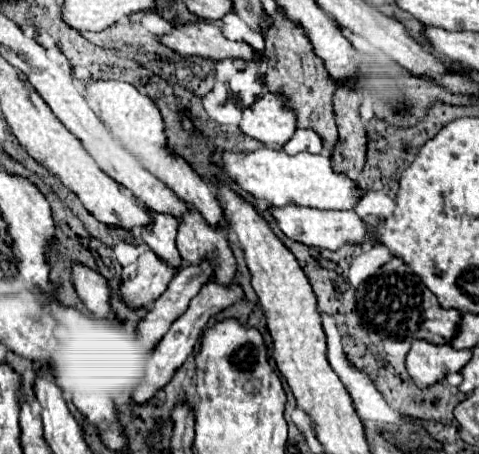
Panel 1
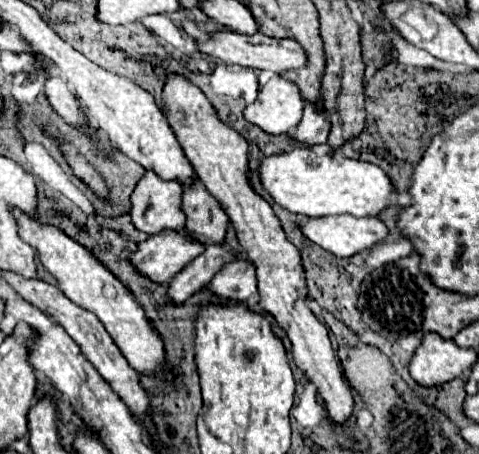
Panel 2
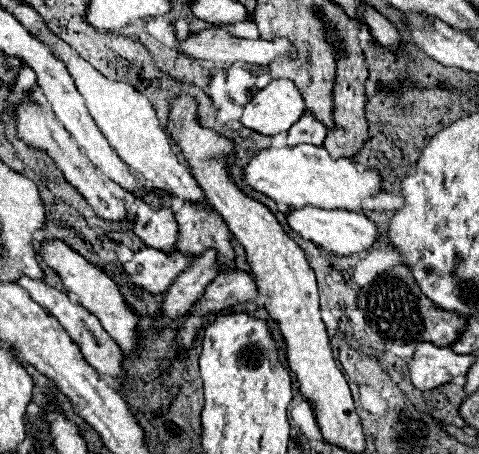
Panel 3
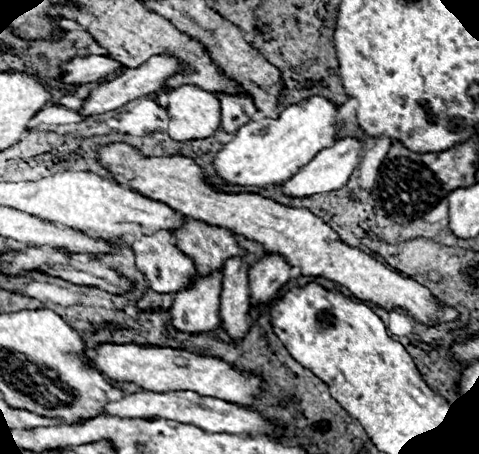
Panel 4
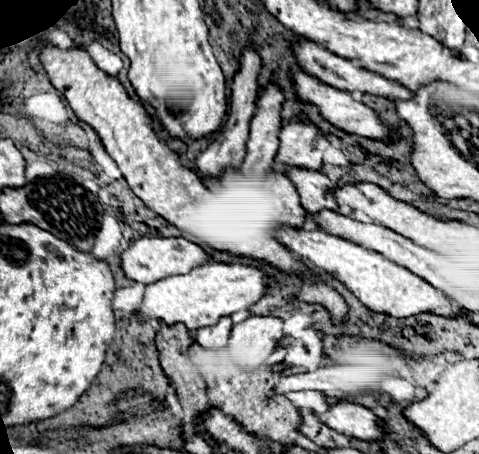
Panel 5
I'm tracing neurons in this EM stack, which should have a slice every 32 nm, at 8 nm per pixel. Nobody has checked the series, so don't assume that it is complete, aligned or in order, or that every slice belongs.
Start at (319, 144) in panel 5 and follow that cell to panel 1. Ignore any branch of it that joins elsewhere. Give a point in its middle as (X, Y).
(143, 281)

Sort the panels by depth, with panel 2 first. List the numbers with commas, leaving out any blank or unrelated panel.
2, 4, 3, 5, 1

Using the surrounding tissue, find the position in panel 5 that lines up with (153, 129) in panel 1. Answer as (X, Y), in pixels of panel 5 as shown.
(358, 281)

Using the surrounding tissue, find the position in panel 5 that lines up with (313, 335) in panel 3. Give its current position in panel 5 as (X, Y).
(121, 149)

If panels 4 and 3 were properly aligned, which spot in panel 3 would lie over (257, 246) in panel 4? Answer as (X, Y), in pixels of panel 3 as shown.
(244, 253)

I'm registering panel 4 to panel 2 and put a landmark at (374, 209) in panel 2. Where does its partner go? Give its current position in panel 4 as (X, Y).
(339, 130)

